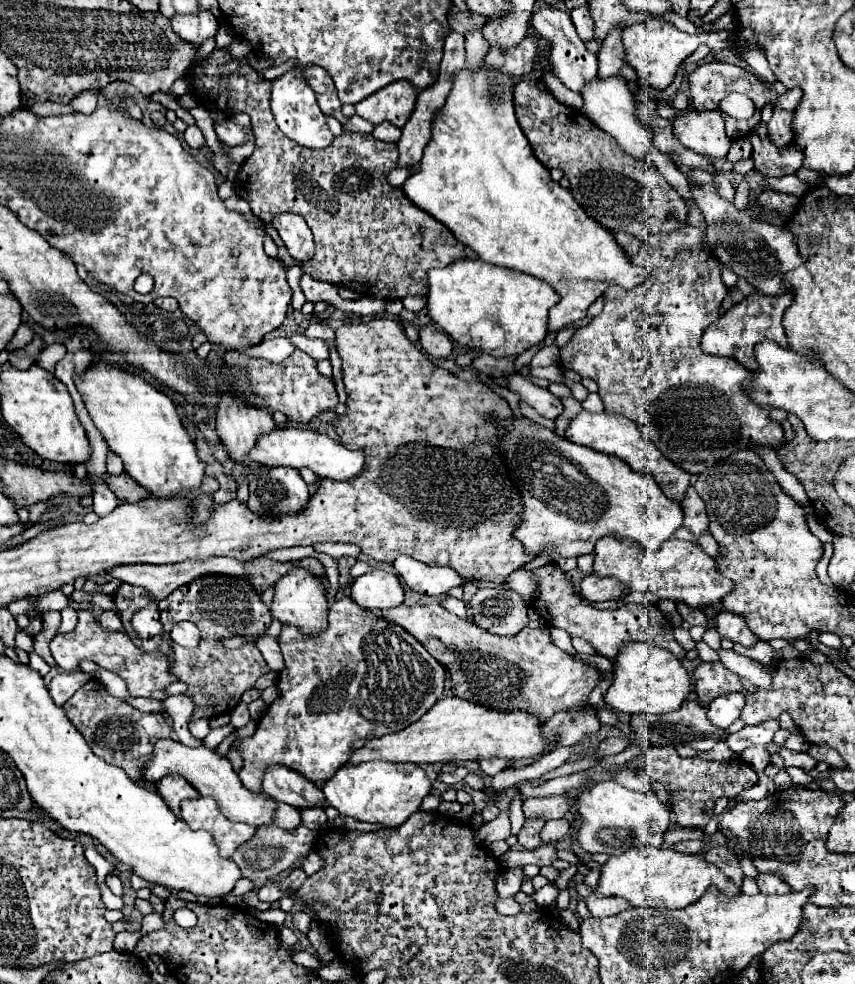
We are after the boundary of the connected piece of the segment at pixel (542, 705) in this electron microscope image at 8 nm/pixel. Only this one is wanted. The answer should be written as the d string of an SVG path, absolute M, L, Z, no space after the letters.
M438 601L428 603L428 605L398 605L392 609L382 609L380 617L400 625L406 629L410 635L414 635L424 649L442 665L450 671L452 679L452 693L460 699L484 705L494 711L526 711L534 715L538 721L546 723L554 713L558 711L576 711L588 705L588 697L594 691L594 687L602 681L602 671L596 669L594 665L588 665L574 655L568 655L566 651L558 649L552 639L550 639L550 629L548 627L538 627L538 629L522 629L516 637L500 637L494 633L486 633L486 629L480 629L478 625L466 623L446 611Z

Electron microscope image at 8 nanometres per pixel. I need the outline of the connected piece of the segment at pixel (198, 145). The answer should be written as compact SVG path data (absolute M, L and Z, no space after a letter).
M188 125L188 127L186 127L186 131L184 131L184 139L186 139L186 143L188 143L190 147L194 147L194 149L202 149L202 147L206 147L204 135L202 135L202 131L200 131L196 125Z

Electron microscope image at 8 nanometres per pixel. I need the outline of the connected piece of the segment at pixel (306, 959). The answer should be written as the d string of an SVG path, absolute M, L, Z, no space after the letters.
M296 951L294 955L292 955L292 959L294 959L294 963L298 963L298 965L304 965L304 967L322 967L322 963L320 963L320 959L314 959L310 953L306 953L306 951Z

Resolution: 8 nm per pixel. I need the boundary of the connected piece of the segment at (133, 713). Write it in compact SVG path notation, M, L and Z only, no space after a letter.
M96 679L82 685L80 691L64 703L64 711L72 725L84 735L90 749L110 765L122 767L134 781L142 781L140 771L150 759L154 743L162 737L170 737L170 727L160 713L142 713L130 707L126 701L112 697Z

